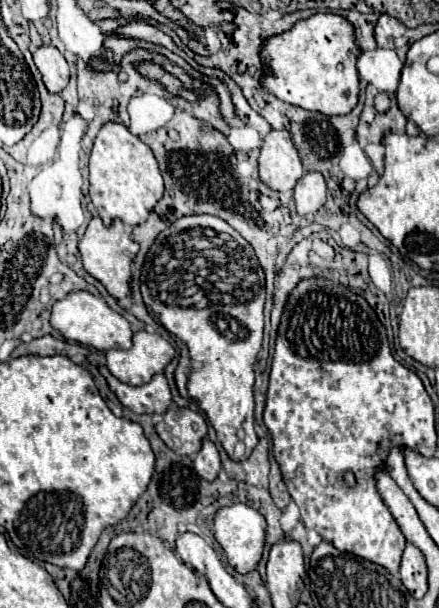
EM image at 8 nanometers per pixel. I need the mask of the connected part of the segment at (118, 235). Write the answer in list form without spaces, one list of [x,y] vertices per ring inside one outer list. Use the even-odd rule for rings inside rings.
[[[92,217],[92,221],[86,227],[84,237],[78,243],[78,249],[80,249],[80,255],[82,255],[84,269],[94,279],[98,279],[112,297],[122,299],[130,293],[130,277],[132,277],[130,265],[132,265],[132,261],[134,261],[140,247],[132,239],[132,235],[124,229],[124,225],[118,223],[118,219],[110,227],[104,227],[100,217]]]

